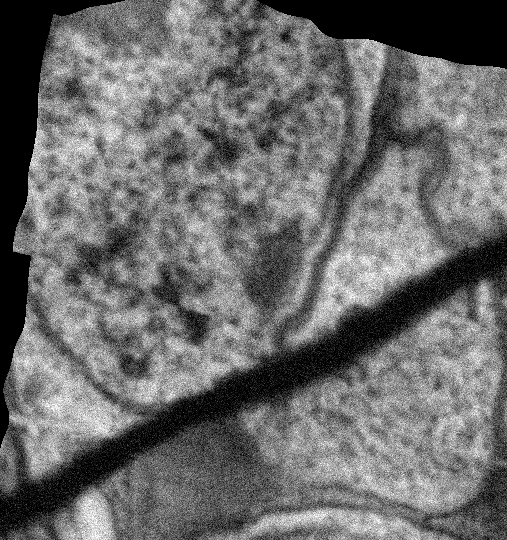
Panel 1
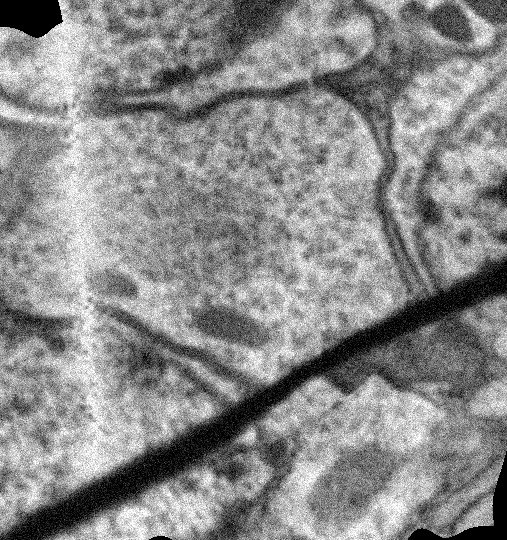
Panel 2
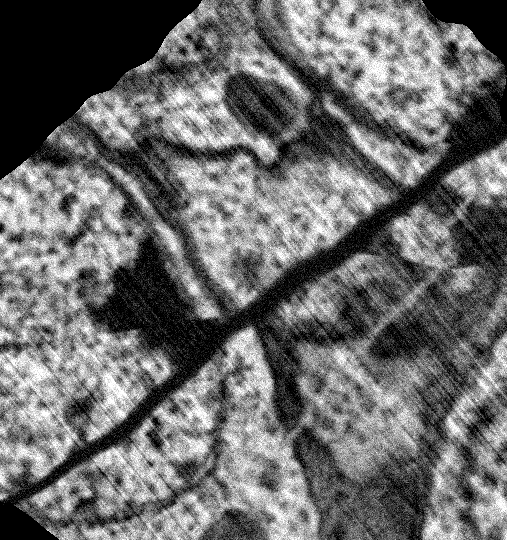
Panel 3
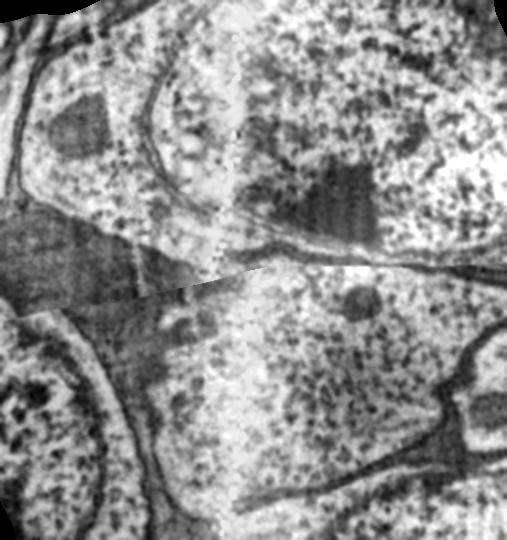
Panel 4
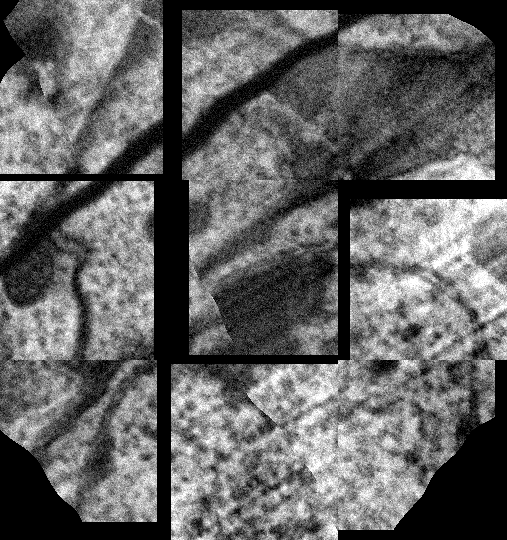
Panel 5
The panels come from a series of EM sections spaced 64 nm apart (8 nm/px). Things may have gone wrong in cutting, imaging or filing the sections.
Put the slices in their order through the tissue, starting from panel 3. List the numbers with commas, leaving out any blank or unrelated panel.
3, 5, 4, 1, 2

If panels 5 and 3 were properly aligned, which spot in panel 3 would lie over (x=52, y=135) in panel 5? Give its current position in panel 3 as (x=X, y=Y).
(x=416, y=118)

